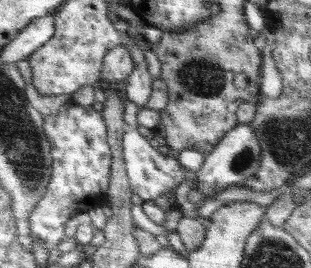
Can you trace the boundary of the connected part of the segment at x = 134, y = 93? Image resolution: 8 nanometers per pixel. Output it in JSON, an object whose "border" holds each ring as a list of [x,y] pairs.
{"border":[[[124,32],[124,46],[126,46],[126,50],[129,50],[130,58],[133,58],[135,62],[134,70],[127,76],[126,98],[130,102],[134,102],[140,109],[146,106],[150,98],[154,79],[148,73],[146,58],[140,48],[142,45],[143,40],[134,44],[127,32]]]}

